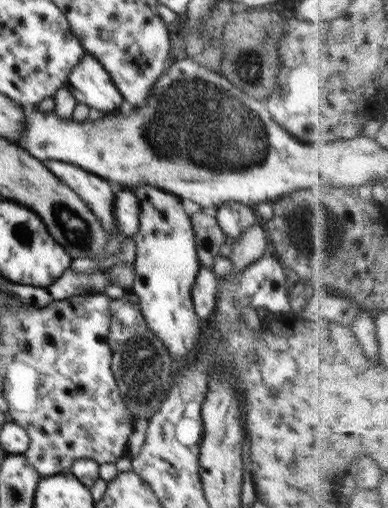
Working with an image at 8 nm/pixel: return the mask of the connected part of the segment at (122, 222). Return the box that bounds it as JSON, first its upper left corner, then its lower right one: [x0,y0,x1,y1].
[114,189,140,236]

